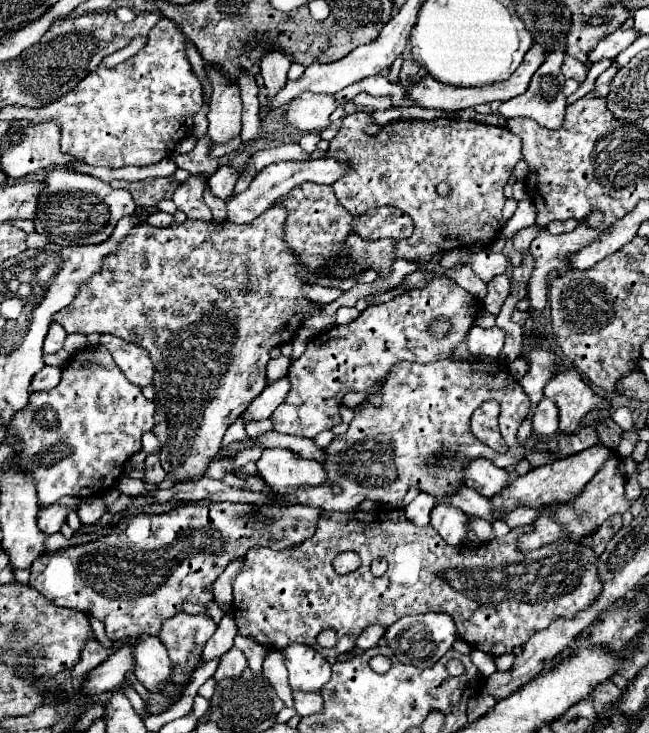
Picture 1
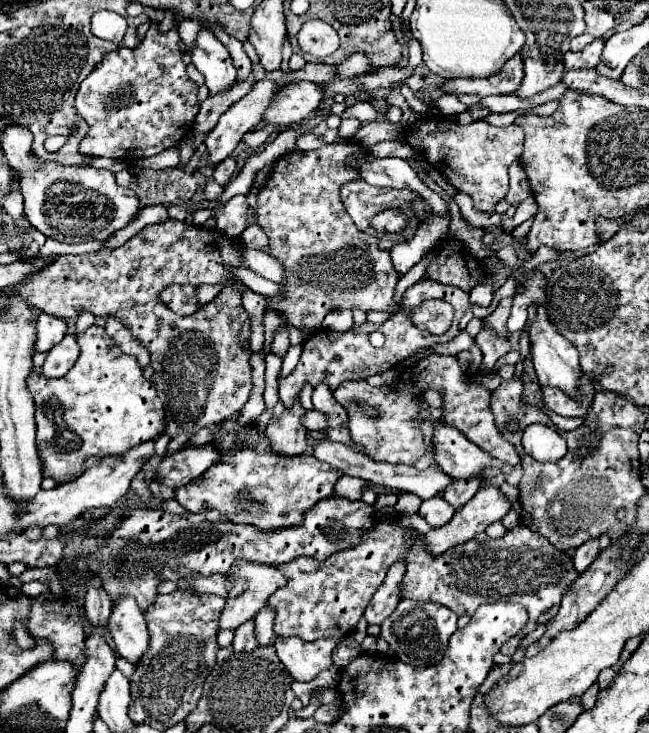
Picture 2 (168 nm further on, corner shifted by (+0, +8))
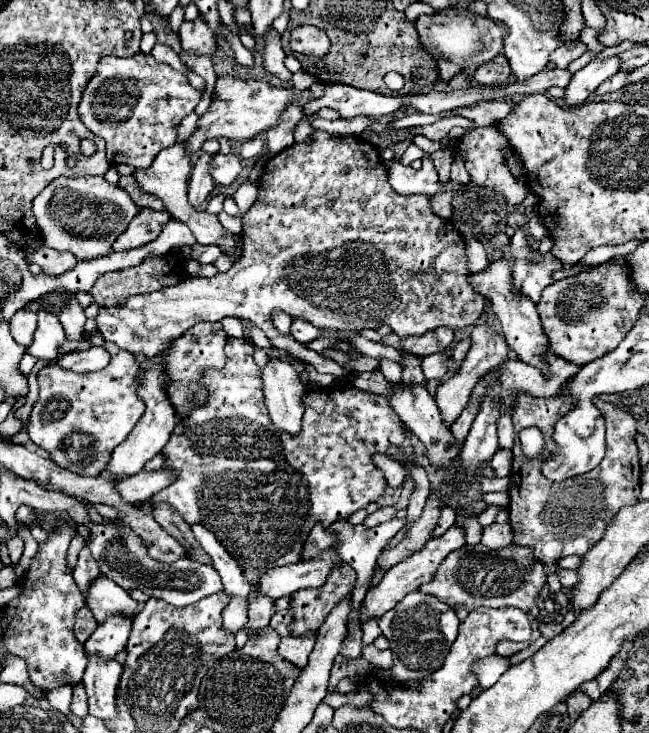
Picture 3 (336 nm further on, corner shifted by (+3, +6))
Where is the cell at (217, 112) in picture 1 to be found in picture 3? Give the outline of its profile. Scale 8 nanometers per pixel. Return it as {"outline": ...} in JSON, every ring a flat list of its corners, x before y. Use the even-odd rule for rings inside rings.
{"outline":[[196,18,194,22,184,22,178,36,180,36,182,50,188,54,214,56,218,50,214,34,210,32,210,28,202,18]]}

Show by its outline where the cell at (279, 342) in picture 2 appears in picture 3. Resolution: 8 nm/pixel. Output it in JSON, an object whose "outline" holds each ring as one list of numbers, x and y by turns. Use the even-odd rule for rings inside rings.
{"outline":[[274,312,272,322,274,322,274,328,276,328,280,334,290,334,292,318,290,318,286,312]]}

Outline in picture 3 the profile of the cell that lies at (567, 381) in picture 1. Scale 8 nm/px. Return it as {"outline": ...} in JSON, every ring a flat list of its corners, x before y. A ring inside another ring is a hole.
{"outline":[[498,260,498,262,492,262,484,272,472,274,470,282,472,282,474,290,482,292,490,300,490,304,494,306,494,312,500,318,500,324,502,324,502,334,506,336,508,346,518,354,518,360,538,368,544,376,550,376,548,360,546,360,546,354,550,354,550,346,548,346,546,334,542,332,542,322,540,322,540,316,538,316,536,304,526,300,524,296,520,296,520,294,516,296,512,292,512,276,510,274,512,274,512,270,510,270,508,262]]}

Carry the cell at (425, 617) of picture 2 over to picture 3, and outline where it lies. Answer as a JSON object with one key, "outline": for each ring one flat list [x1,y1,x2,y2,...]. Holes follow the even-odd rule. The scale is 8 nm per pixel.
{"outline":[[410,592,402,602,398,602,390,612,386,612,378,620,378,624,382,634,390,642,390,650,394,652,394,666,386,674,386,680,412,682,430,676,442,666,452,642,458,636,460,622,456,618,456,612,448,604,422,592]]}

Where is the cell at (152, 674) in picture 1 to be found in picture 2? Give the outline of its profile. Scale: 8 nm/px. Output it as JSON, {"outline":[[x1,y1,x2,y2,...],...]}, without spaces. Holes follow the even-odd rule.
{"outline":[[121,596,117,602,113,602,105,630,115,642,117,652,133,664,139,662,141,654,149,646,145,618,133,596]]}

